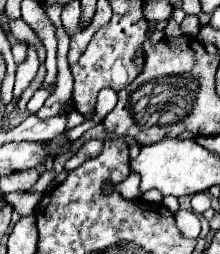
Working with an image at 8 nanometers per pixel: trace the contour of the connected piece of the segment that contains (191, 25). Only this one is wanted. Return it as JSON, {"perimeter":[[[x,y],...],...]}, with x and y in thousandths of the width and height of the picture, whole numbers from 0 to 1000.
{"perimeter":[[[845,63],[845,71],[827,79],[818,110],[827,110],[827,126],[855,134],[855,142],[900,142],[900,126],[909,126],[918,102],[909,102],[909,79],[900,79],[891,63]]]}

